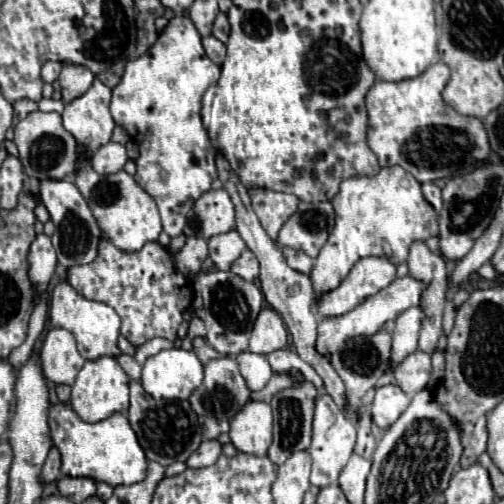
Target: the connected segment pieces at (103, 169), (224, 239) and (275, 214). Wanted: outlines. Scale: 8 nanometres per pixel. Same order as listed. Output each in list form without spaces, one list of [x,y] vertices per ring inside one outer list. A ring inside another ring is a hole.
[[[109,141],[107,145],[101,145],[97,149],[97,153],[93,153],[91,157],[91,165],[99,175],[111,175],[123,169],[123,165],[127,163],[127,151],[121,143]]]
[[[233,229],[231,233],[221,233],[219,237],[209,239],[209,257],[213,259],[217,269],[229,271],[231,263],[245,251],[245,243],[239,233]]]
[[[249,189],[249,197],[255,215],[271,239],[277,237],[281,225],[295,213],[299,203],[295,195],[277,193],[271,189]]]

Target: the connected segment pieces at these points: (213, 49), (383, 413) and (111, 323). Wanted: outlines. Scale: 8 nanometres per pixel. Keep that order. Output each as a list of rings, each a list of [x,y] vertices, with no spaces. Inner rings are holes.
[[[213,35],[203,37],[203,49],[205,49],[207,57],[209,57],[213,63],[217,63],[217,65],[223,63],[223,59],[225,59],[225,45],[223,45],[219,39],[215,39]]]
[[[397,385],[379,387],[373,399],[373,407],[371,407],[373,423],[381,429],[391,427],[397,421],[397,417],[407,409],[409,401],[411,399]]]
[[[61,281],[51,291],[51,297],[49,297],[49,323],[53,327],[61,327],[61,329],[67,329],[69,333],[73,333],[73,337],[77,341],[77,349],[85,359],[97,359],[101,355],[111,355],[111,357],[115,355],[117,357],[121,353],[117,349],[121,319],[115,313],[115,309],[105,305],[105,303],[85,299],[67,281]]]

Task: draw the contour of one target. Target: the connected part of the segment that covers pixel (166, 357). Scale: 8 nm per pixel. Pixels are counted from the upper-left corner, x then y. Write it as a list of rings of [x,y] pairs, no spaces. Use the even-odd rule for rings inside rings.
[[[203,337],[193,339],[193,351],[165,349],[165,351],[159,351],[157,355],[149,357],[143,365],[143,375],[141,375],[143,389],[155,399],[189,399],[193,389],[197,389],[203,383],[203,365],[201,363],[207,363],[209,359],[219,357],[219,353],[213,347],[209,347]]]

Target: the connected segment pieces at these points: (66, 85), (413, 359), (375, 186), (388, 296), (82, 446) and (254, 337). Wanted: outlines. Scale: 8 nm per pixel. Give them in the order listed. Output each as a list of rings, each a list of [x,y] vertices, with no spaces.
[[[63,65],[63,71],[59,75],[59,83],[63,89],[63,103],[81,97],[91,87],[93,79],[95,75],[83,65]]]
[[[415,351],[405,357],[395,369],[395,383],[411,397],[423,391],[431,379],[431,355]]]
[[[399,165],[383,167],[375,177],[343,179],[339,193],[331,203],[335,209],[335,227],[319,251],[311,271],[315,301],[323,293],[337,289],[360,258],[387,255],[389,261],[399,265],[407,261],[409,247],[415,239],[425,241],[439,231],[435,211],[423,197],[421,183]]]
[[[411,275],[397,277],[387,289],[381,289],[377,295],[371,295],[367,301],[363,301],[361,305],[357,305],[353,311],[341,315],[341,317],[321,319],[319,321],[319,329],[317,329],[317,333],[319,333],[319,337],[317,337],[317,351],[321,355],[327,355],[327,353],[337,351],[343,345],[343,341],[347,341],[351,337],[377,333],[389,319],[397,319],[405,309],[417,305],[425,287],[427,285],[423,281],[419,281],[419,279],[411,277]]]
[[[55,403],[49,407],[49,433],[53,445],[59,449],[63,459],[61,465],[63,475],[91,477],[95,481],[105,481],[111,487],[131,485],[143,481],[145,477],[145,467],[147,467],[145,453],[127,417],[121,413],[113,413],[111,417],[97,423],[85,423],[79,419],[79,415],[73,411],[71,405]]]
[[[263,307],[249,339],[249,351],[267,355],[271,351],[283,349],[285,345],[287,345],[287,335],[283,319],[271,307]]]

